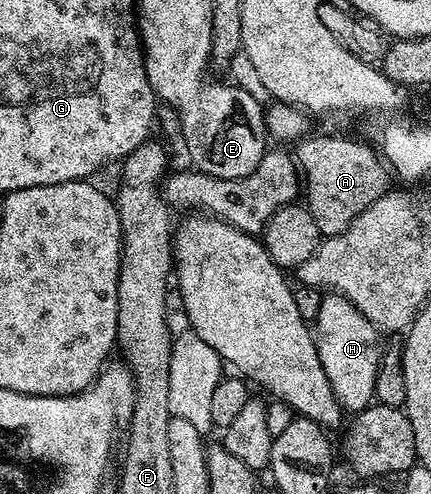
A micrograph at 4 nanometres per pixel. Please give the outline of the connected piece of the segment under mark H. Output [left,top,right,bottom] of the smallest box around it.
[316,294,384,414]

